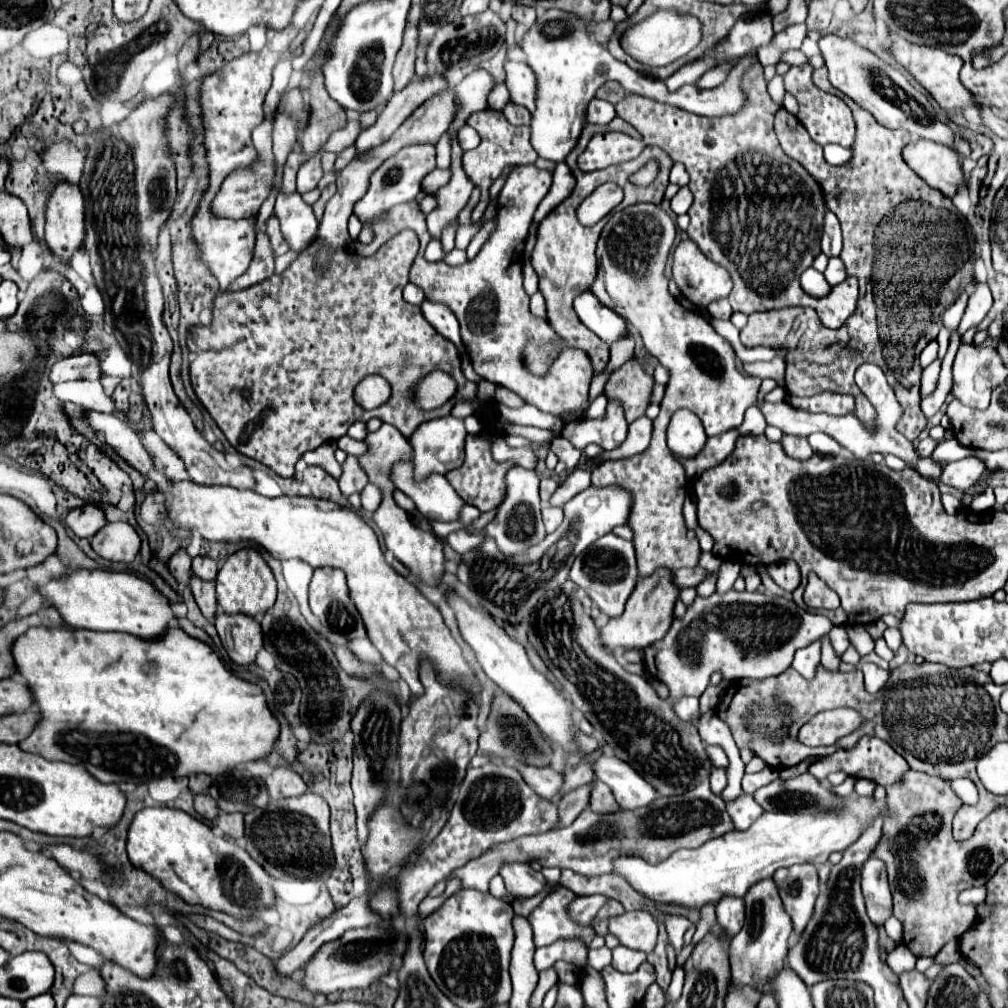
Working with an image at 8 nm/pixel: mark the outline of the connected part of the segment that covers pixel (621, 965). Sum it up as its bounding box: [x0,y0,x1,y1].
[613,945,647,973]

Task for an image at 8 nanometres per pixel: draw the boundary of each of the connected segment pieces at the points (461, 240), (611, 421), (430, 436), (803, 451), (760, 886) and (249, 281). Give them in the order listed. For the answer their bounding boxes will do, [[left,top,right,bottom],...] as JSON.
[[455,225,479,249],[563,401,627,451],[409,417,465,481],[781,435,813,459],[729,879,793,991],[229,229,275,291]]

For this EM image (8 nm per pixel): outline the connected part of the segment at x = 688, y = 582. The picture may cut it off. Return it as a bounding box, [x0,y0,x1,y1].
[675,567,709,589]

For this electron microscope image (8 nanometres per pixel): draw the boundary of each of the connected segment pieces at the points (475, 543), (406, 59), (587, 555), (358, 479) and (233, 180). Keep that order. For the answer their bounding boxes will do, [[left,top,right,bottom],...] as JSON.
[[447,531,483,555],[393,27,417,93],[571,533,637,617],[339,455,367,497],[213,161,273,219]]

